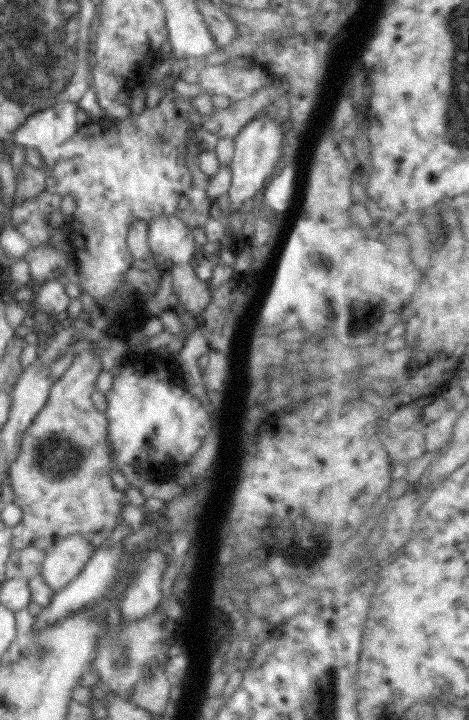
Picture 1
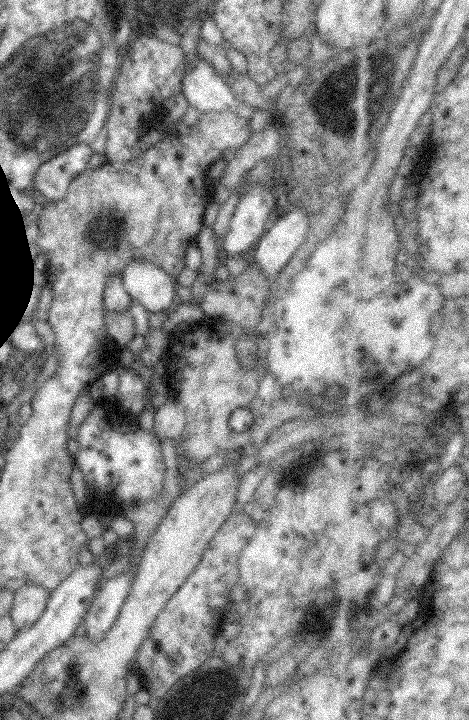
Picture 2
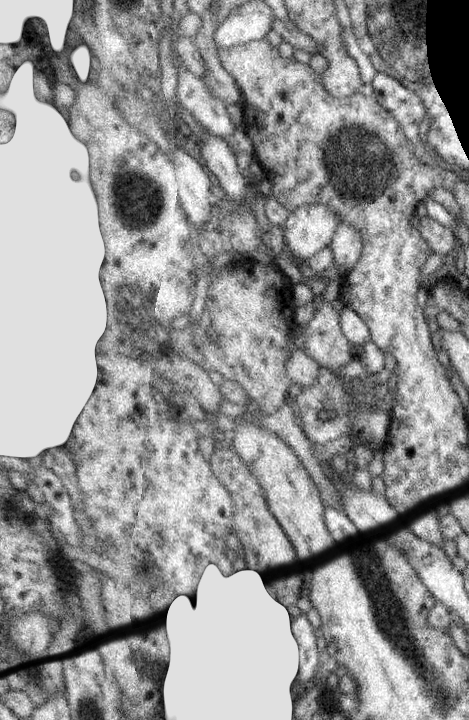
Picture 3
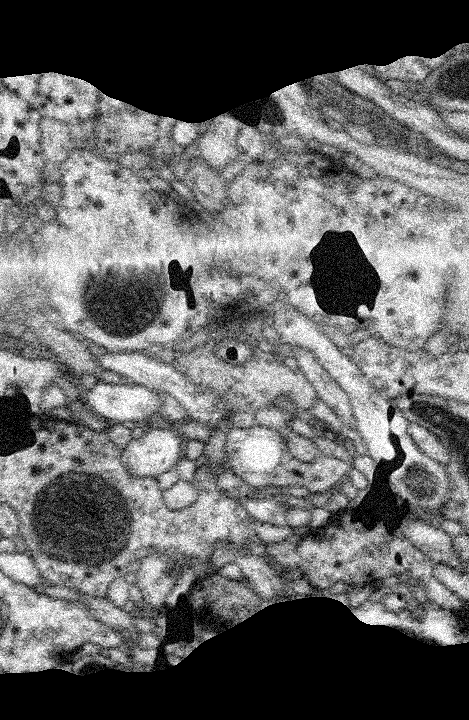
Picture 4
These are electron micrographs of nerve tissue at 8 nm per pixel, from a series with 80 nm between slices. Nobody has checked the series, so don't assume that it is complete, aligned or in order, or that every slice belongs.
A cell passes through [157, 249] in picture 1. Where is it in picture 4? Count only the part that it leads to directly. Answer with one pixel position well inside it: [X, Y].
[153, 454]

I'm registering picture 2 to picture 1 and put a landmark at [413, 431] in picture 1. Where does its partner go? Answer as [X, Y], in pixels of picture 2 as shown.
[419, 492]

